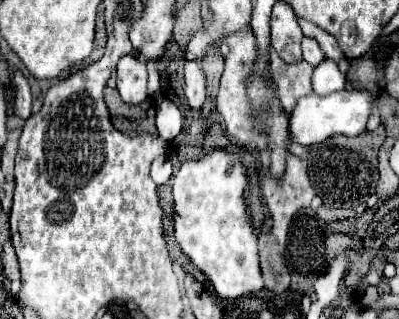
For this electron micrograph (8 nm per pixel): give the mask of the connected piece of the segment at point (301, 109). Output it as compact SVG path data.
M341 89L327 97L319 97L315 93L301 97L295 109L291 111L291 125L289 125L291 137L299 145L313 145L337 133L361 135L365 131L365 125L367 125L367 119L375 101L377 101L377 95L367 89Z

